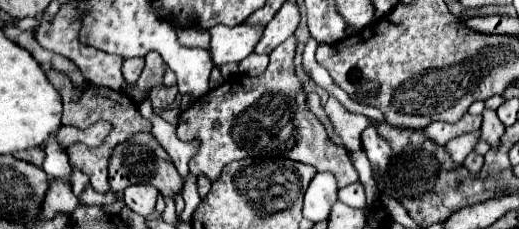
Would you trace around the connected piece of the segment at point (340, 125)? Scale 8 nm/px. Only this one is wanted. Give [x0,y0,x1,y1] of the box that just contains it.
[324,95,372,159]

